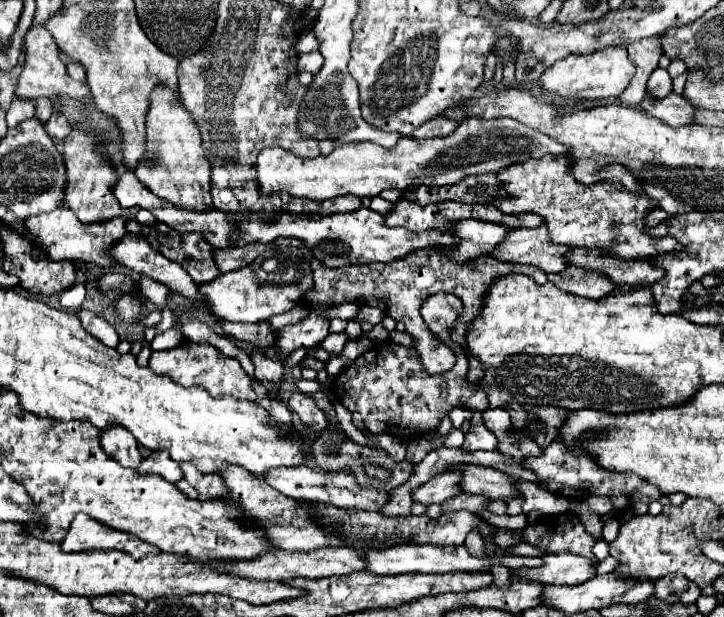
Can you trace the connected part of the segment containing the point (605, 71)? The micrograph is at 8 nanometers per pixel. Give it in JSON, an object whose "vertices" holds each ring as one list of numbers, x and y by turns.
{"vertices":[[606,47,602,51,594,51,590,55,568,55,566,59,556,61,544,75,538,79,538,87,542,91,554,93,562,99,608,99,618,97,630,83,634,75,634,65,628,59,626,47]]}

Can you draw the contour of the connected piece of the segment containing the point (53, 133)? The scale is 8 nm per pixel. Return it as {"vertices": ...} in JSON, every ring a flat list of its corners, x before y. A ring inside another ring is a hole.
{"vertices":[[54,113,50,119,43,124,43,127,50,138,59,143,63,142,64,138,72,130,72,126,65,117,63,115,58,115,57,117,57,113]]}

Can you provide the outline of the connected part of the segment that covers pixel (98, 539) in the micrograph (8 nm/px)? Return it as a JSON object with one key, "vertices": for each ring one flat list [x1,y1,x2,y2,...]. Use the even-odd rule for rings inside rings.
{"vertices":[[84,513,76,515,76,519,72,521,72,527,62,541,62,549,66,553,92,551,92,549,116,549,132,555,134,559,160,553,156,547,144,543,142,539,136,539,134,535,112,529]]}

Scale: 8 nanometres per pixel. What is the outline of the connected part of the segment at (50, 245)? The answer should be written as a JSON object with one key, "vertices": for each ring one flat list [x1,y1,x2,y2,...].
{"vertices":[[68,207,44,213,44,215,34,215,26,219,26,231,32,233,32,239,36,243,36,247,40,247,40,251,44,251,50,259,54,261,84,261,84,263,92,263,98,267,110,267,116,263,116,259,110,255,110,247,114,247,124,235,128,235,126,223,130,221,130,217,116,217,108,223,100,223,100,225,84,225,76,219,76,215,72,211,68,211]]}

